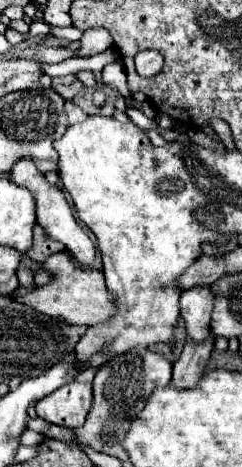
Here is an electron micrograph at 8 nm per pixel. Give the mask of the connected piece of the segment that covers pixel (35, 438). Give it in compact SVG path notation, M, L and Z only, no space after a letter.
M25 430L20 438L20 444L26 446L37 446L44 440L46 440L46 437L42 434L33 432L32 430Z

